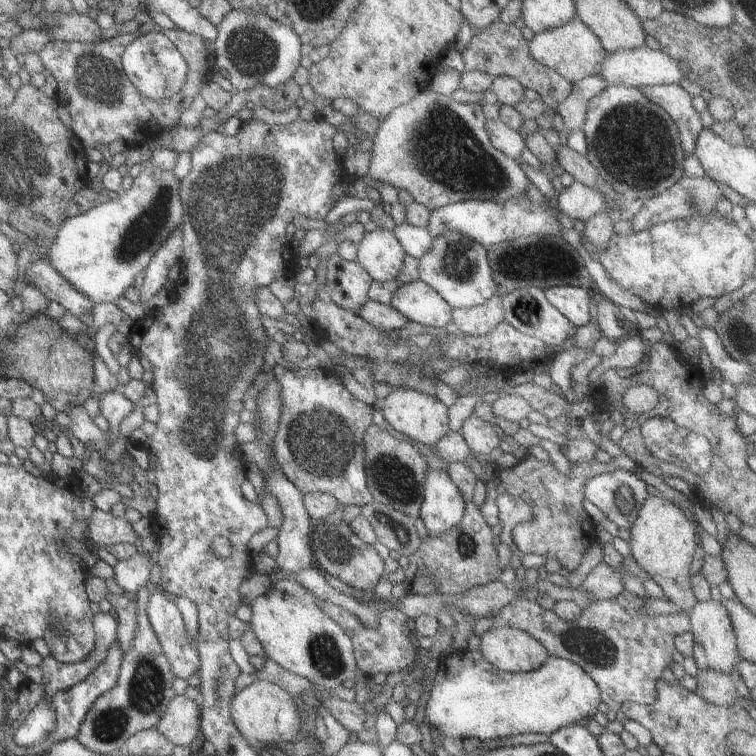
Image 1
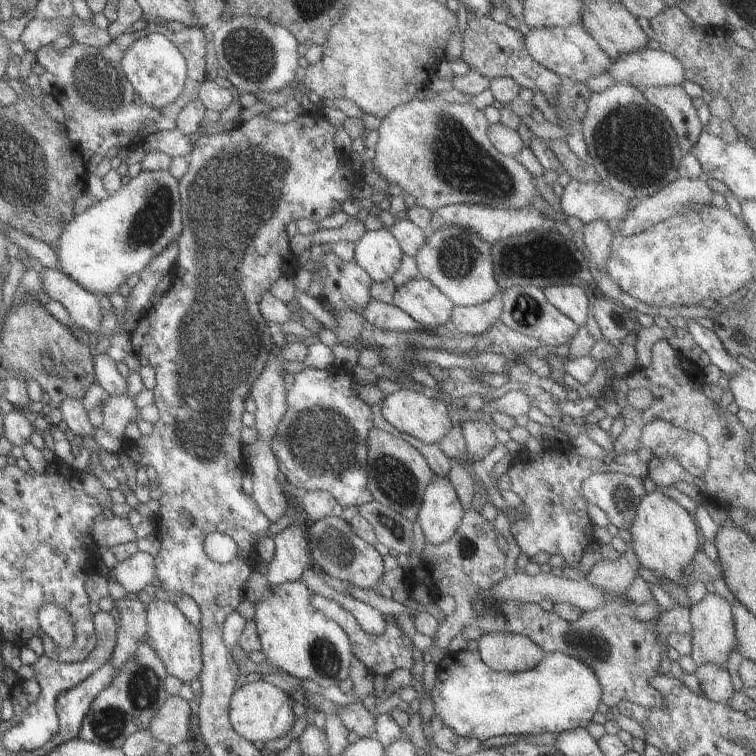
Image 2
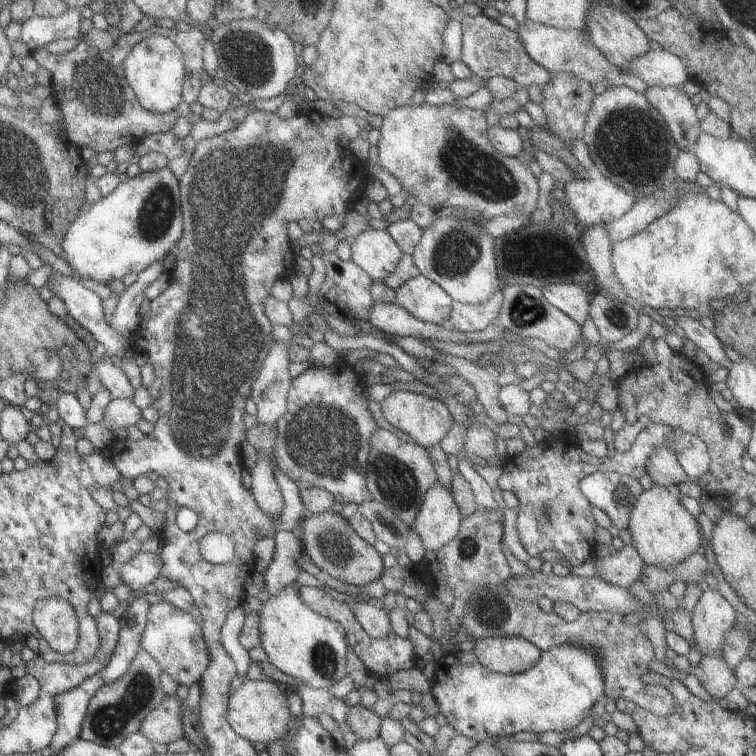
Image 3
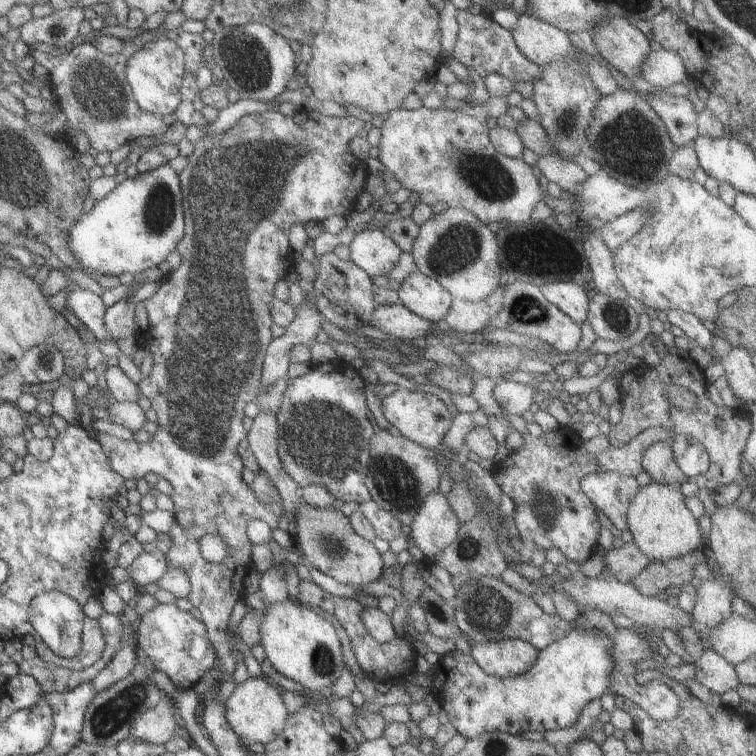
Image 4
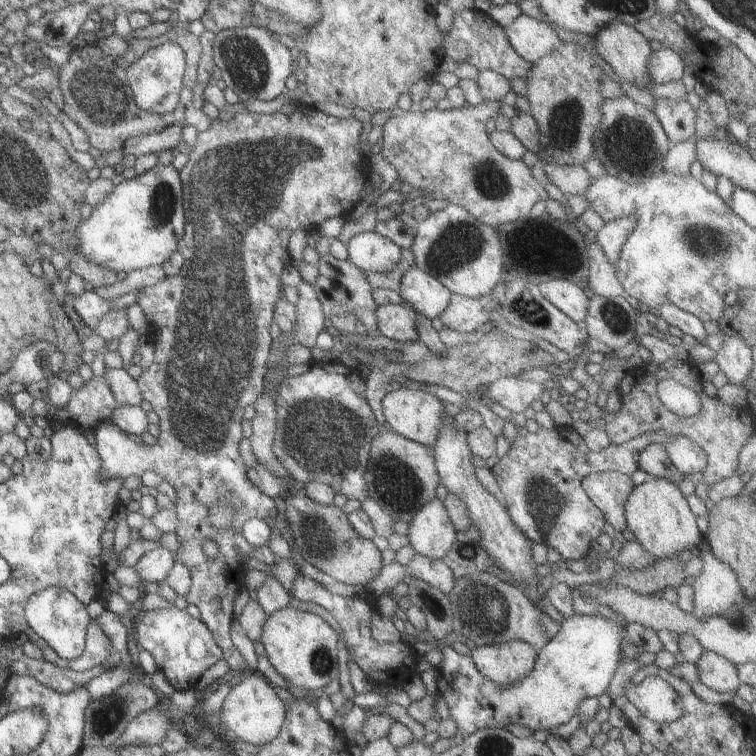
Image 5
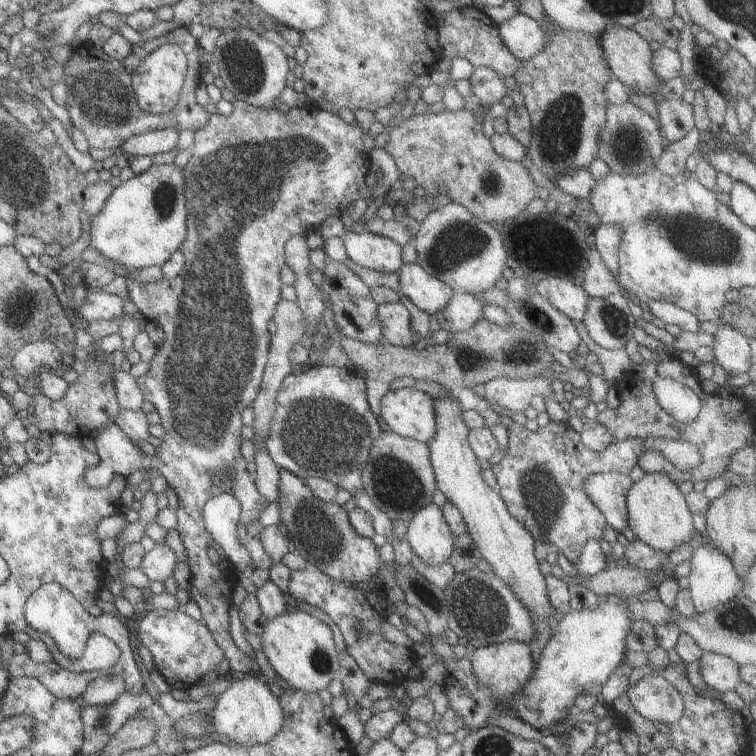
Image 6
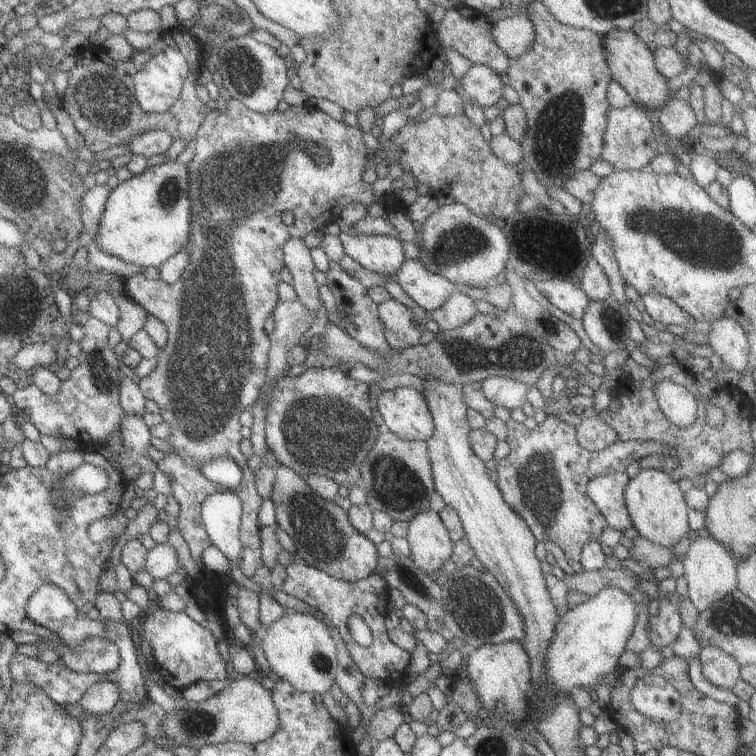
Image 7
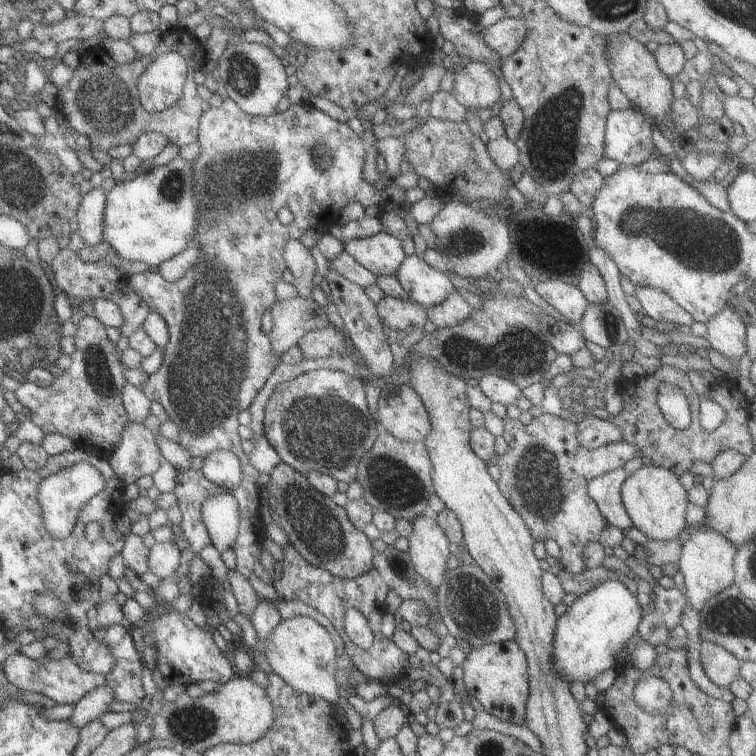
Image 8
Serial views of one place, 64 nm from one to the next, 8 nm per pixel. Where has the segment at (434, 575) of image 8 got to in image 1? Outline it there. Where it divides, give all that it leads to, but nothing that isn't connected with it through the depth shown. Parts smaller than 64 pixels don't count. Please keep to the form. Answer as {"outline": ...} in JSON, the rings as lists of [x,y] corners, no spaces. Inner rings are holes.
{"outline":[[[442,469],[426,470],[422,484],[422,503],[418,508],[427,534],[443,534],[462,517],[465,500],[455,483]]]}

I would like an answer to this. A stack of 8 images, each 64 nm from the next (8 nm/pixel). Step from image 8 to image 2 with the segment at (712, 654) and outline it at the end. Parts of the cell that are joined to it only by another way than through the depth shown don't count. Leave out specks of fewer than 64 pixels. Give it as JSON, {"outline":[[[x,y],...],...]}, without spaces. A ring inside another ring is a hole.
{"outline":[[[706,663],[695,669],[694,676],[698,679],[701,694],[706,699],[726,704],[731,698],[733,694],[731,678],[725,668]]]}

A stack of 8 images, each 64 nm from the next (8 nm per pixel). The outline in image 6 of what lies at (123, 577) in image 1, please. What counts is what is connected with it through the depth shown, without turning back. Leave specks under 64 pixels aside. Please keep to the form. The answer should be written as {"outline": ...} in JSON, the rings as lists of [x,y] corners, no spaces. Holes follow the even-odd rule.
{"outline":[[[157,544],[143,556],[138,570],[141,570],[149,581],[165,581],[171,576],[178,560],[171,548]]]}

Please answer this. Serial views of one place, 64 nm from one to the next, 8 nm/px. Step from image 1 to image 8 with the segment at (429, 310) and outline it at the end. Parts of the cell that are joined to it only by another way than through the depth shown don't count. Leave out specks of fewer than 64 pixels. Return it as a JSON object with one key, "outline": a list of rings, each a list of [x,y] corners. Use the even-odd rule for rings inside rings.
{"outline":[[[415,255],[406,256],[393,277],[408,299],[424,310],[439,305],[455,291],[447,274],[435,271]]]}

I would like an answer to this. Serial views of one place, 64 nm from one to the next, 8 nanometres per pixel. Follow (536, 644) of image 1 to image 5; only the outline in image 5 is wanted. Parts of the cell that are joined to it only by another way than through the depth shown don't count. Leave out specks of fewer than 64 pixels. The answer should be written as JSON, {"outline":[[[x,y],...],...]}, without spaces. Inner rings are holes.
{"outline":[[[506,641],[472,647],[471,662],[475,670],[489,682],[509,688],[509,684],[525,678],[535,662],[536,652],[522,641]]]}

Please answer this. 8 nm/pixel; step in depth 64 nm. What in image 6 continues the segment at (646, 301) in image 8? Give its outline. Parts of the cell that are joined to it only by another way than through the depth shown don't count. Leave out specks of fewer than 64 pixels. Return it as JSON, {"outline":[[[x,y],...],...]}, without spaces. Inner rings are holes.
{"outline":[[[647,300],[645,304],[649,312],[648,318],[656,318],[664,324],[678,327],[681,332],[700,330],[700,323],[690,313],[678,308],[675,304],[663,300]]]}

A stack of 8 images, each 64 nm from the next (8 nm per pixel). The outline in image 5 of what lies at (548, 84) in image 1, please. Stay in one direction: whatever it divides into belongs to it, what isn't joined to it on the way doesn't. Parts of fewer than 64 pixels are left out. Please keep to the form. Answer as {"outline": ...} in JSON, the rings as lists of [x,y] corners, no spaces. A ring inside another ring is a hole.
{"outline":[[[483,6],[453,12],[451,26],[441,34],[441,50],[445,57],[457,63],[467,62],[477,70],[491,70],[505,79],[523,79],[531,68],[531,63],[527,63],[513,52],[507,44],[503,30],[490,18]]]}

